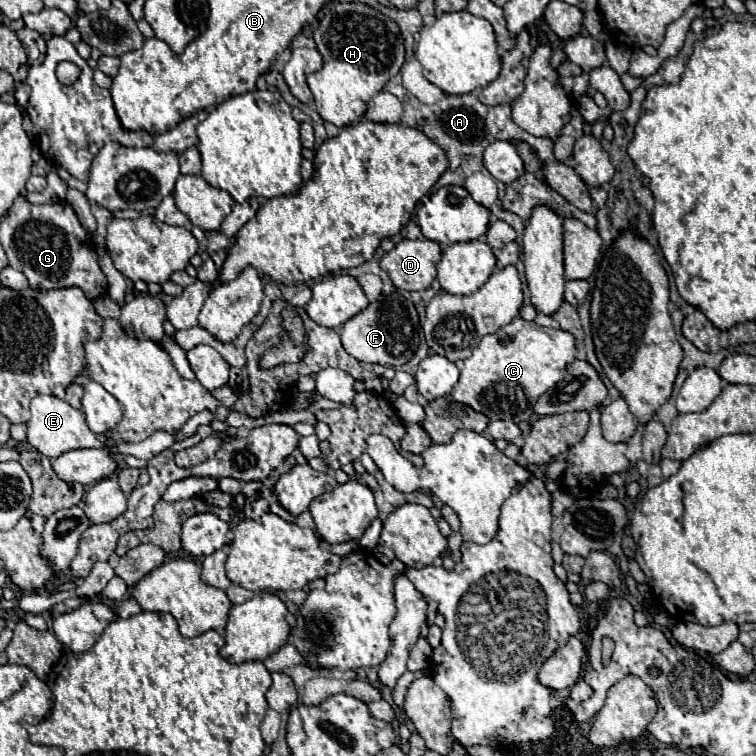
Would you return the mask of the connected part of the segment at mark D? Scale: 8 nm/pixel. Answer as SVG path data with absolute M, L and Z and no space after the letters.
M404 239L382 257L380 267L398 289L422 291L432 285L440 255L442 251L436 241Z

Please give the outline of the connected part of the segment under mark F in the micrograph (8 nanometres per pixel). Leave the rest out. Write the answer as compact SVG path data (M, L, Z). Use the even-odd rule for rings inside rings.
M402 293L382 295L378 301L370 303L364 311L348 319L342 327L344 349L364 363L378 363L384 367L402 367L412 359L420 345L420 321L414 303Z

